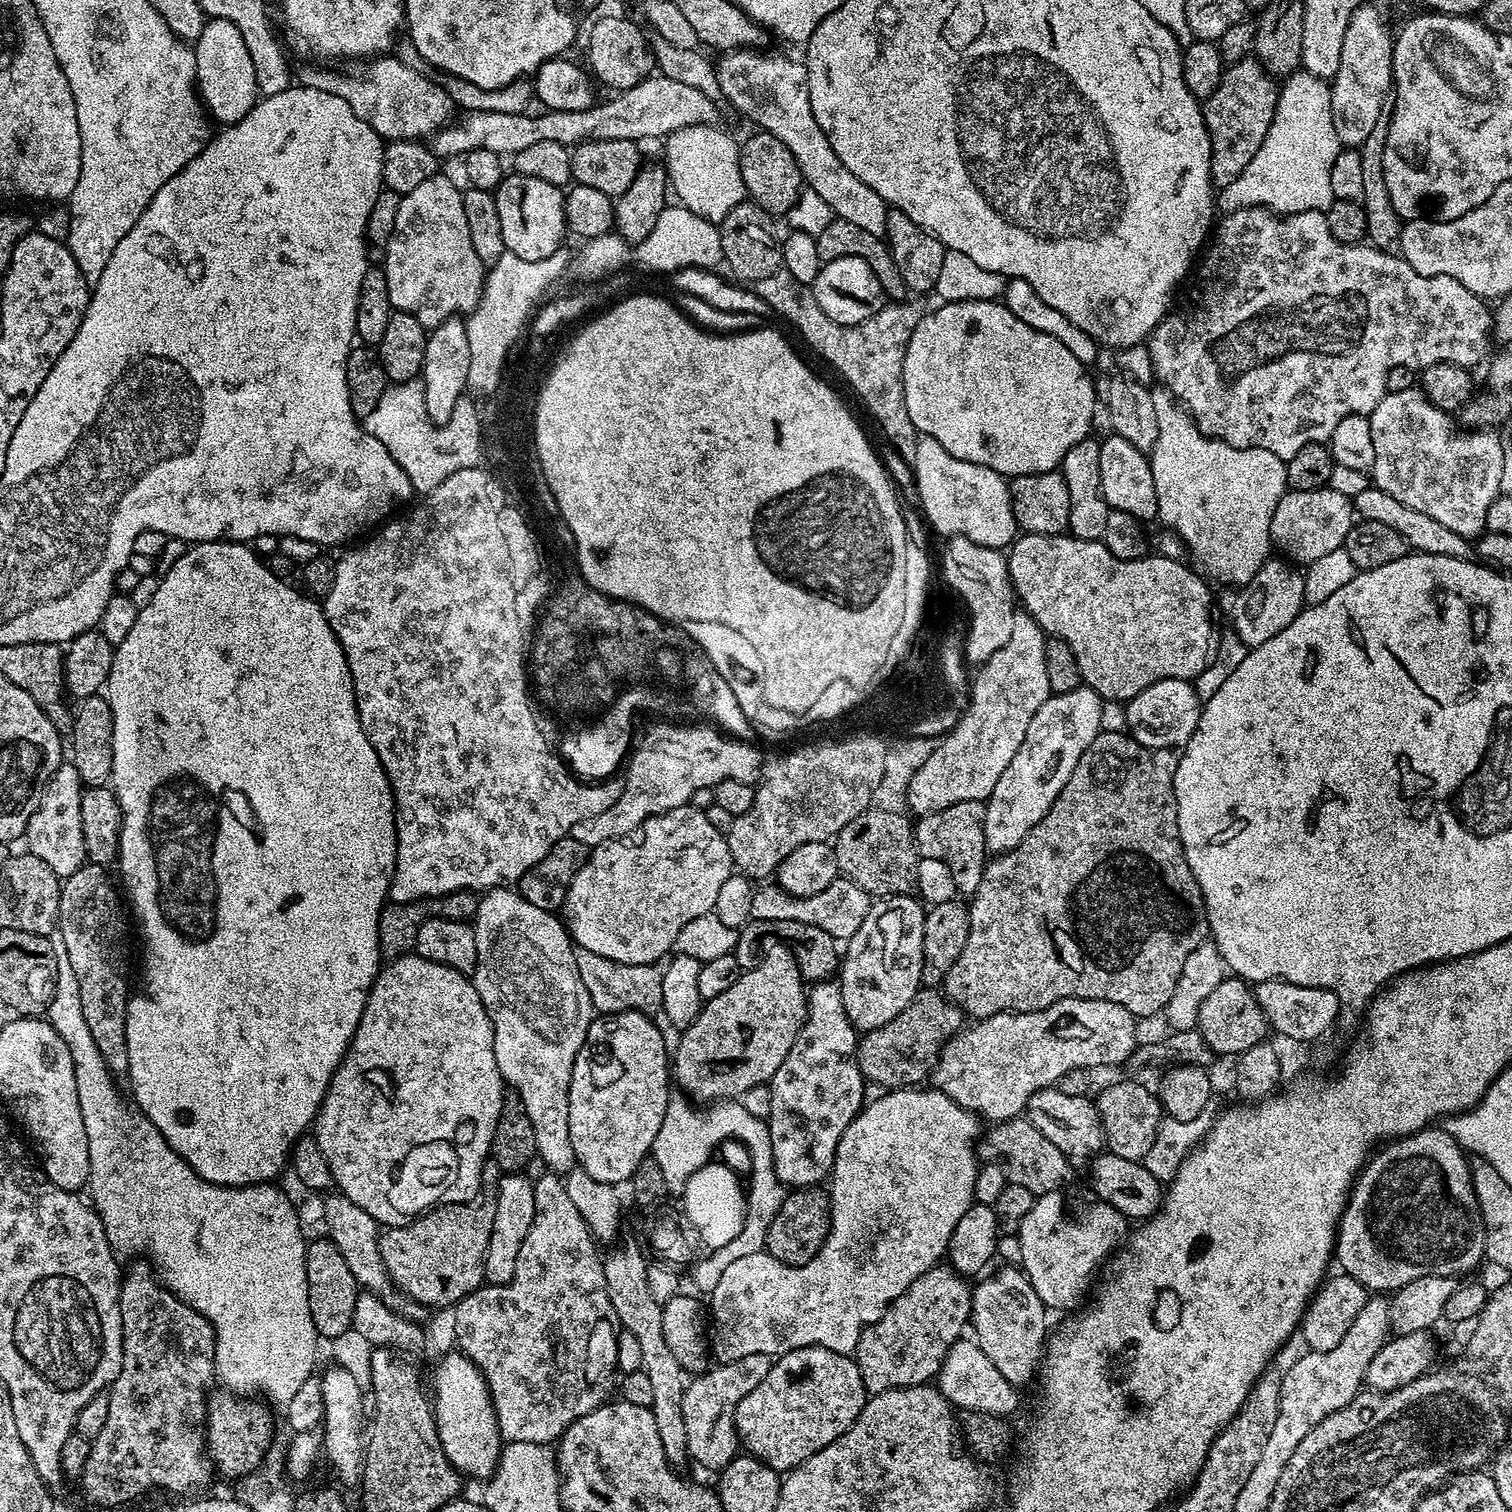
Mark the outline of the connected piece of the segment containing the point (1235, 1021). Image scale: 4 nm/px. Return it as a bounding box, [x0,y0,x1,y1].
[1196,978,1269,1058]

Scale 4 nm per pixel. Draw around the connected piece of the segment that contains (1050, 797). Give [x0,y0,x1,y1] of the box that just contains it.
[984,684,1102,854]

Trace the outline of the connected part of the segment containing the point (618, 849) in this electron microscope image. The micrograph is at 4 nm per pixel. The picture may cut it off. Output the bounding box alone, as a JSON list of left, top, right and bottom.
[562,806,734,964]

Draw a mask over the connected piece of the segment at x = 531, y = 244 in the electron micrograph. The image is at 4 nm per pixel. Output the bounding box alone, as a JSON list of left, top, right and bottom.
[494,174,568,262]

